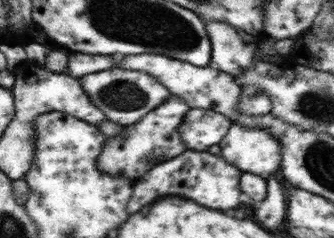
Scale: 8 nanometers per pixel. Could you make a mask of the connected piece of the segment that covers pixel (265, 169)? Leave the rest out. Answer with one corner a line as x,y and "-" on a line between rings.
232,123
218,145
221,156
243,172
253,172
267,178
281,166
279,140
259,126

